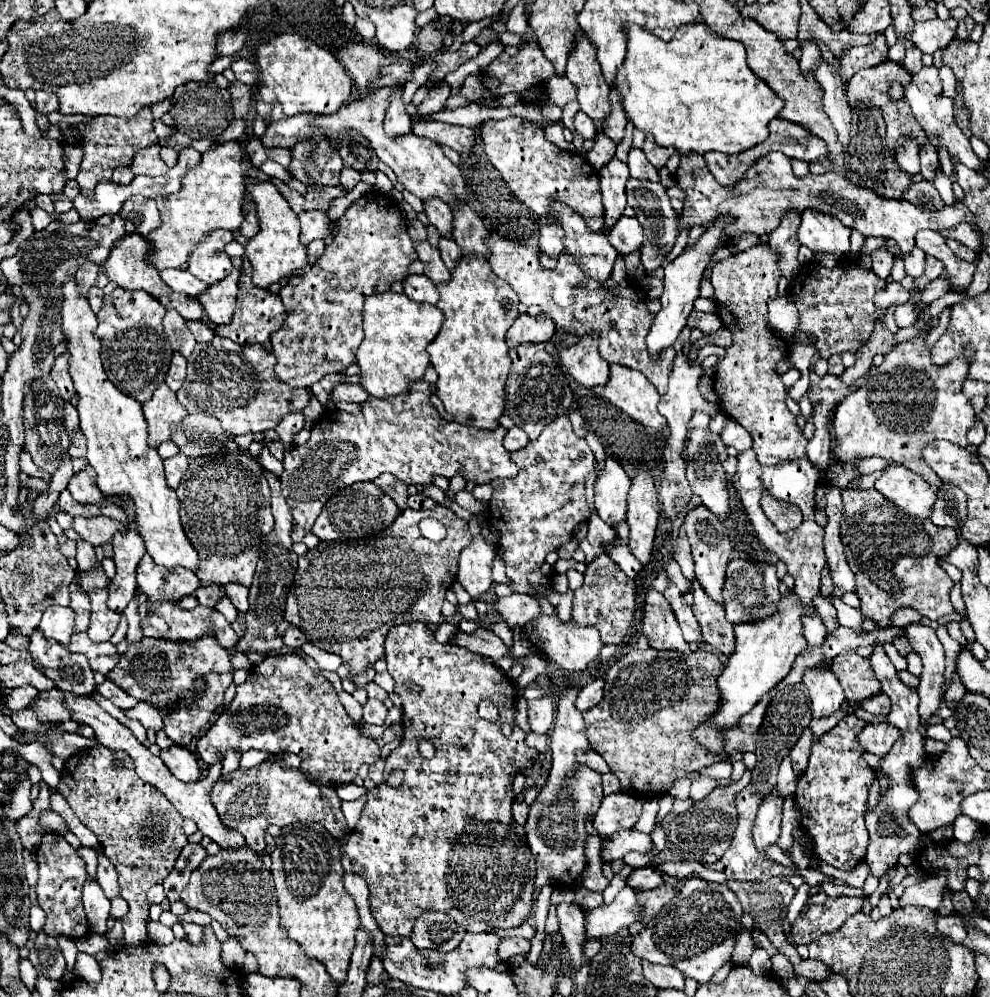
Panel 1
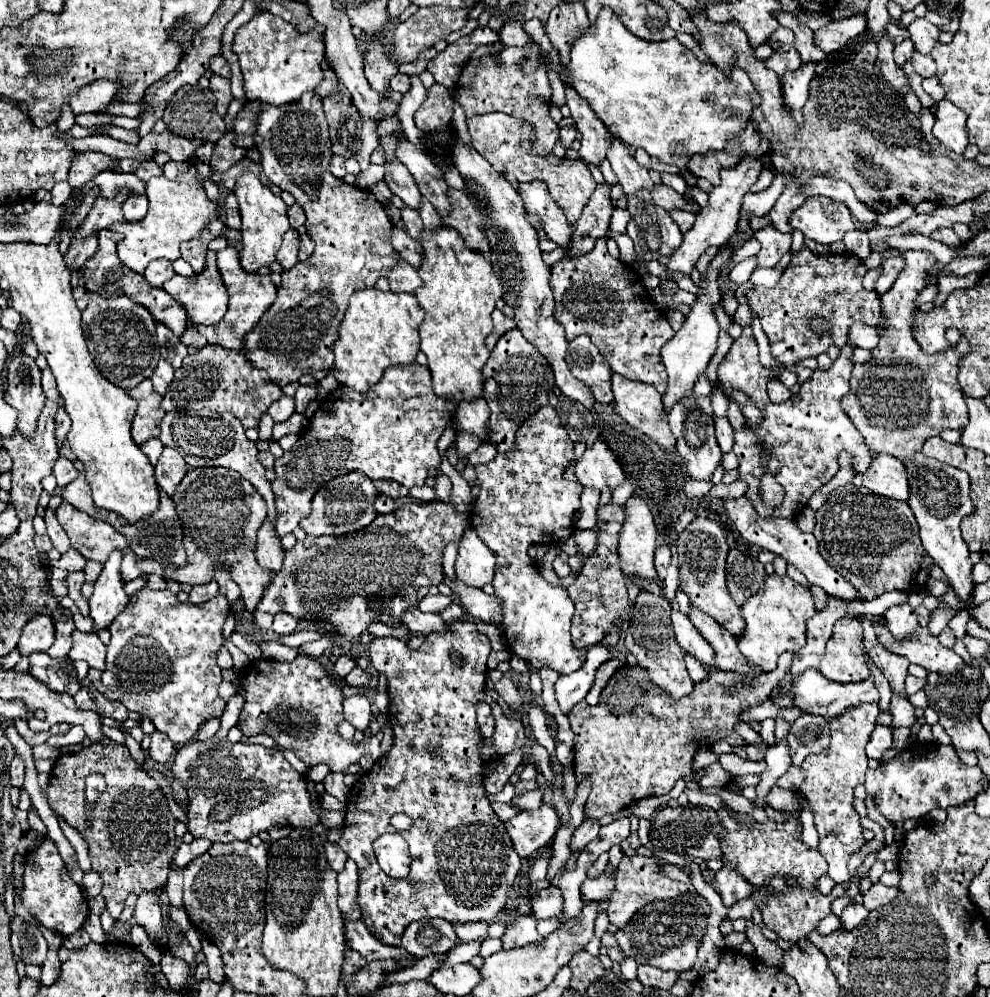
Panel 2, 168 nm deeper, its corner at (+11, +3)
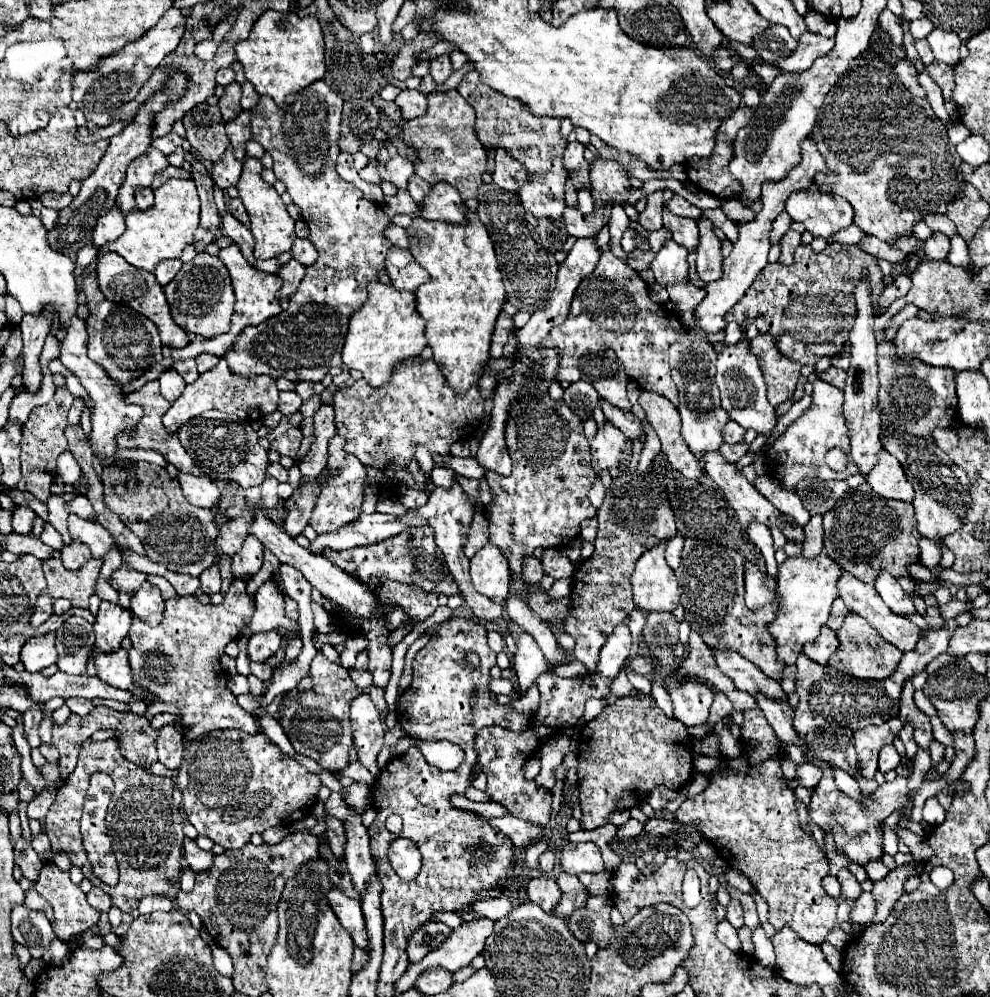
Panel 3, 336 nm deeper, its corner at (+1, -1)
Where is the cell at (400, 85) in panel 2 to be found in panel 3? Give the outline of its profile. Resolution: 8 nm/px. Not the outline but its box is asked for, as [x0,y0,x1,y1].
[396,89,426,121]

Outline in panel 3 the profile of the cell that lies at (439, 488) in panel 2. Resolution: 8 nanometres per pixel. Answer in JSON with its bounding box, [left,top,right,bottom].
[432,467,454,487]

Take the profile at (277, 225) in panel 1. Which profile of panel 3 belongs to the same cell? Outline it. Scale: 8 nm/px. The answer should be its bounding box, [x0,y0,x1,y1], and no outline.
[238,157,296,259]

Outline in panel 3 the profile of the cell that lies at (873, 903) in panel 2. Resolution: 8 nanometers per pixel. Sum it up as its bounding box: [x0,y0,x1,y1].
[850,893,876,925]

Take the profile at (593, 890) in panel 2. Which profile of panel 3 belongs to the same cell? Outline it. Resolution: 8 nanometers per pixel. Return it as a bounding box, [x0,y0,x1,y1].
[554,871,588,917]

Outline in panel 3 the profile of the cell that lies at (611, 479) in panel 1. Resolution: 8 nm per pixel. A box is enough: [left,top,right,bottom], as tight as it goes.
[590,423,626,473]

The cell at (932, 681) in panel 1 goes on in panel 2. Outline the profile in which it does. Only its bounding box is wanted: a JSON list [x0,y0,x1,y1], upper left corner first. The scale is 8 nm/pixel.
[886,603,918,643]

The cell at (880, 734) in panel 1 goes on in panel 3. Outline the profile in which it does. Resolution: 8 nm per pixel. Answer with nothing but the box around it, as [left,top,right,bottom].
[878,745,900,773]

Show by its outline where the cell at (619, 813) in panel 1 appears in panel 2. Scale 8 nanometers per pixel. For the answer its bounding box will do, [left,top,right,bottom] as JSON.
[570,819,600,849]

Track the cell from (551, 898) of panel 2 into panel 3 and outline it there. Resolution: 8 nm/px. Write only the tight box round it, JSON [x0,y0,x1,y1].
[526,873,562,913]

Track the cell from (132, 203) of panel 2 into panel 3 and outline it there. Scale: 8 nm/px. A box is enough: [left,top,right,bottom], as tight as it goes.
[134,187,154,211]

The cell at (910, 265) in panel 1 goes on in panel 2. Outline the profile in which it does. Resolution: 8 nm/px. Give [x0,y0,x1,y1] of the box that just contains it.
[876,253,904,295]

